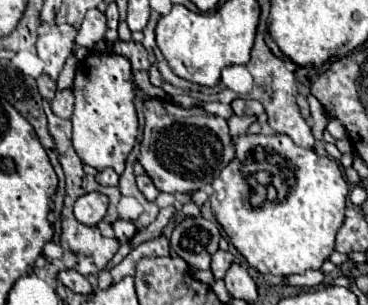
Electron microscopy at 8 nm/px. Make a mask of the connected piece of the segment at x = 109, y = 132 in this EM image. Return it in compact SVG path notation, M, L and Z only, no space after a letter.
M90 52L88 58L84 58L78 64L76 70L76 80L72 86L74 92L74 114L72 114L72 144L76 154L84 164L94 166L96 170L112 168L116 174L124 172L124 162L128 152L134 148L136 142L136 132L138 132L138 118L134 110L134 82L130 82L132 66L130 62L120 56L120 54L110 54L110 52Z

